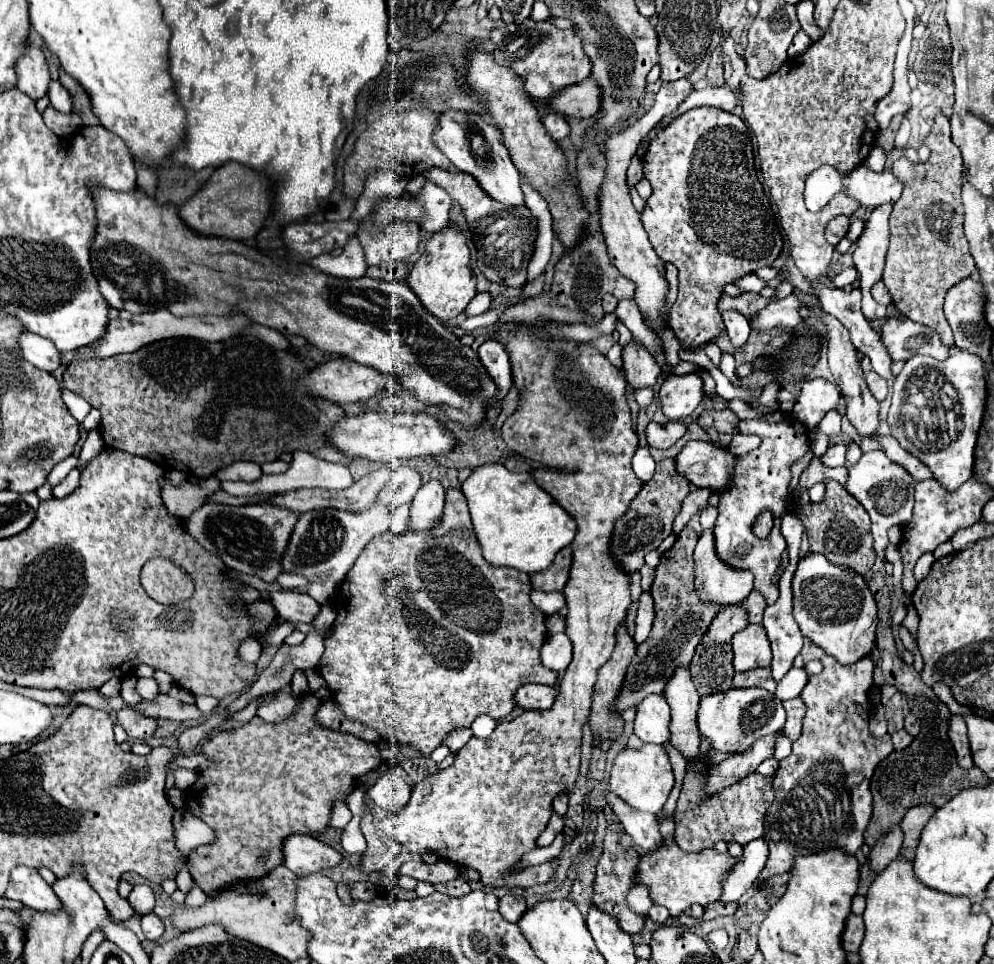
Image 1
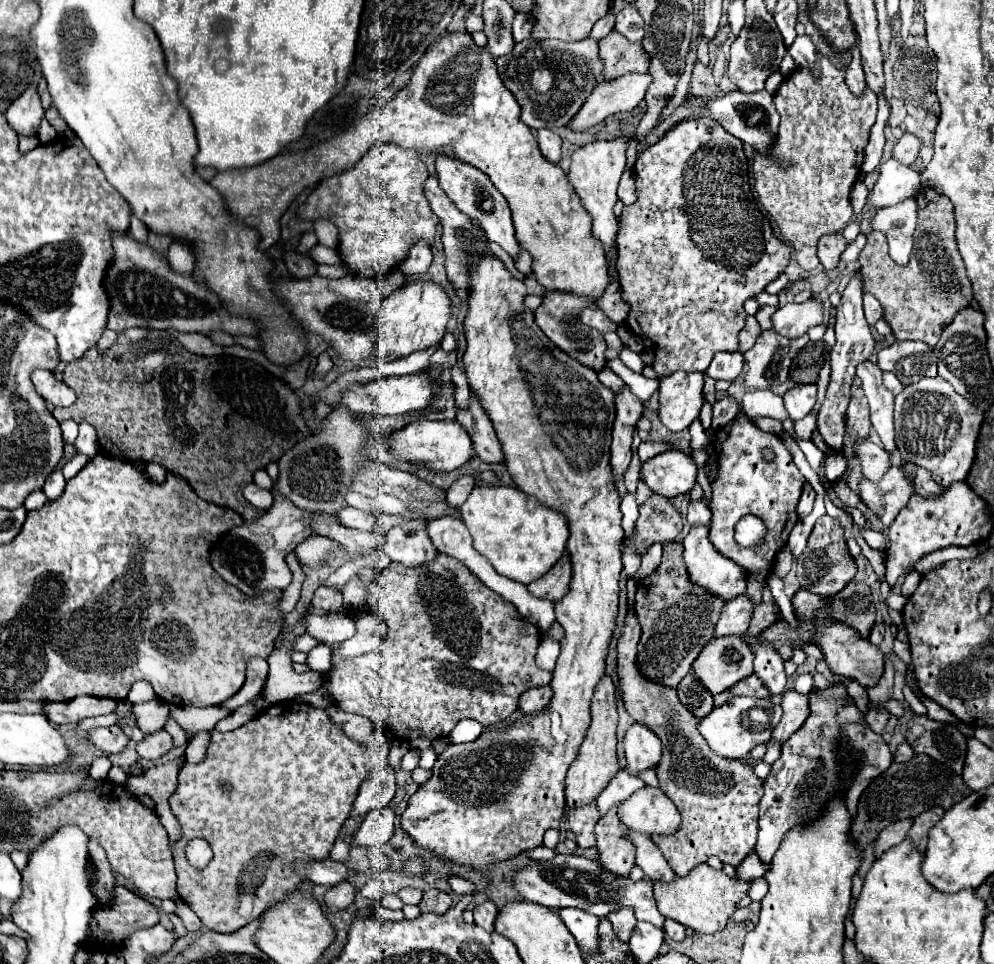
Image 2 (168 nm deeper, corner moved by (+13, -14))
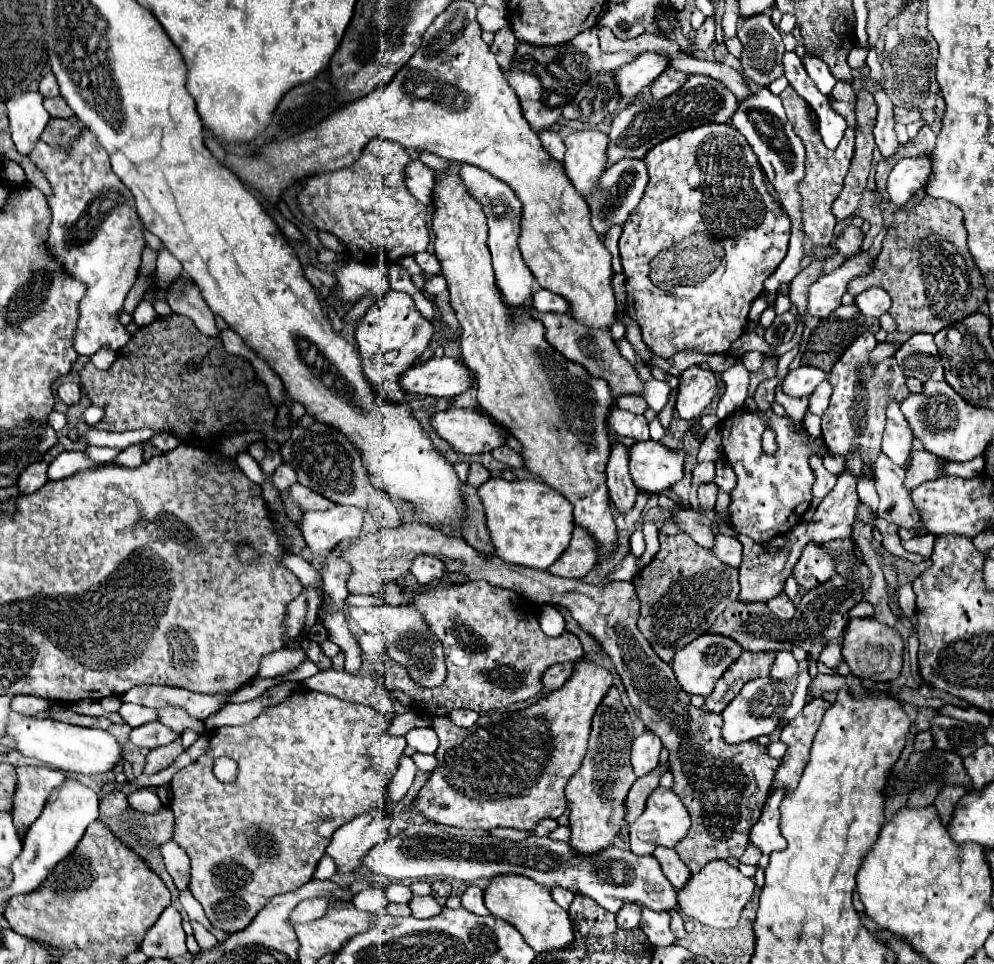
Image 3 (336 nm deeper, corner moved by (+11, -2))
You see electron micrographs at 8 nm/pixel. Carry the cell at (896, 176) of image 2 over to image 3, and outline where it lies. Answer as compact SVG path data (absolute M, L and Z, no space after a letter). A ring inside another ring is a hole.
M918 156L918 158L902 158L892 168L888 178L888 192L892 202L898 208L904 208L906 202L918 192L924 190L930 174L932 174L932 158L930 156Z

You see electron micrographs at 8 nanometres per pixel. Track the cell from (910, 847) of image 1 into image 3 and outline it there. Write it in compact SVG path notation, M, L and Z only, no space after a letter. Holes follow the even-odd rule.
M956 784L946 786L946 788L938 794L934 806L936 806L936 810L938 810L940 818L942 818L942 824L946 824L946 826L950 824L952 814L954 814L954 806L958 804L958 800L960 800L964 794L968 794L968 788L956 786Z

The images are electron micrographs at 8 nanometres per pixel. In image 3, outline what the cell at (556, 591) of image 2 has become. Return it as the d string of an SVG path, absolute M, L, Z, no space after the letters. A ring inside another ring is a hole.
M576 526L570 548L558 558L556 564L548 568L548 572L564 578L584 578L594 566L596 566L596 540L586 528Z

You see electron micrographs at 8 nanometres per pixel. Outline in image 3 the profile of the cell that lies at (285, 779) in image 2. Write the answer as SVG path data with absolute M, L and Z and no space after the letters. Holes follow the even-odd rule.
M304 690L304 692L294 692L288 700L280 702L278 706L270 706L266 708L256 720L252 720L250 724L244 724L244 726L222 726L218 728L212 736L210 736L210 746L206 750L204 756L200 756L196 762L192 762L190 766L178 770L170 782L170 788L172 788L172 802L170 802L170 808L174 812L174 836L172 840L186 850L188 858L190 858L190 874L192 874L192 880L190 880L190 892L192 896L202 904L208 920L212 922L214 928L226 932L226 934L234 934L234 932L240 932L244 930L254 918L256 914L278 894L286 894L286 892L294 892L298 890L302 884L310 882L312 880L312 874L316 870L316 864L320 862L320 858L324 856L326 852L326 846L330 844L332 840L332 834L342 826L342 824L348 824L350 820L354 820L356 816L360 814L366 814L366 812L372 812L372 810L384 810L386 808L386 798L388 798L388 784L390 784L390 778L384 774L384 772L378 772L374 766L372 766L372 754L370 754L370 746L376 738L376 734L388 730L392 722L392 716L390 714L380 714L376 712L374 708L370 706L364 706L364 704L356 704L356 702L346 702L346 700L340 700L332 694L324 694L324 692L314 692L314 690ZM220 756L228 756L232 758L236 764L238 764L238 774L236 774L236 780L230 782L230 784L224 784L220 782L212 768L214 768L214 760L220 758Z

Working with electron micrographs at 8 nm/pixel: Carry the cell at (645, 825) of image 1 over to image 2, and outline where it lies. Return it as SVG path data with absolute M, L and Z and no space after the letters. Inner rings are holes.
M630 830L626 834L626 838L636 846L636 864L644 870L646 878L650 880L672 880L674 872L668 866L668 862L664 860L662 852L656 848L656 844L650 840L650 836Z

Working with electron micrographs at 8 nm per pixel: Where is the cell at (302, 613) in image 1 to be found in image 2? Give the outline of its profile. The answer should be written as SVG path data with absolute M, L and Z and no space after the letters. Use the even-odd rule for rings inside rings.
M338 613L308 614L304 616L304 630L318 642L334 644L351 638L356 632L356 626L353 619Z

